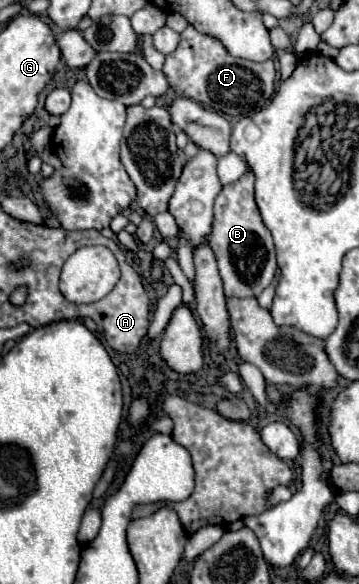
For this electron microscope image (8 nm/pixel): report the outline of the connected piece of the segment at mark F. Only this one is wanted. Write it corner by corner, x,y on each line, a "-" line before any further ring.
189,25
181,33
179,47
167,55
163,71
169,79
169,85
177,95
199,101
219,113
239,117
251,111
265,107
275,93
275,63
271,59
255,63
249,59
239,59
229,55
223,43
211,35
199,33

